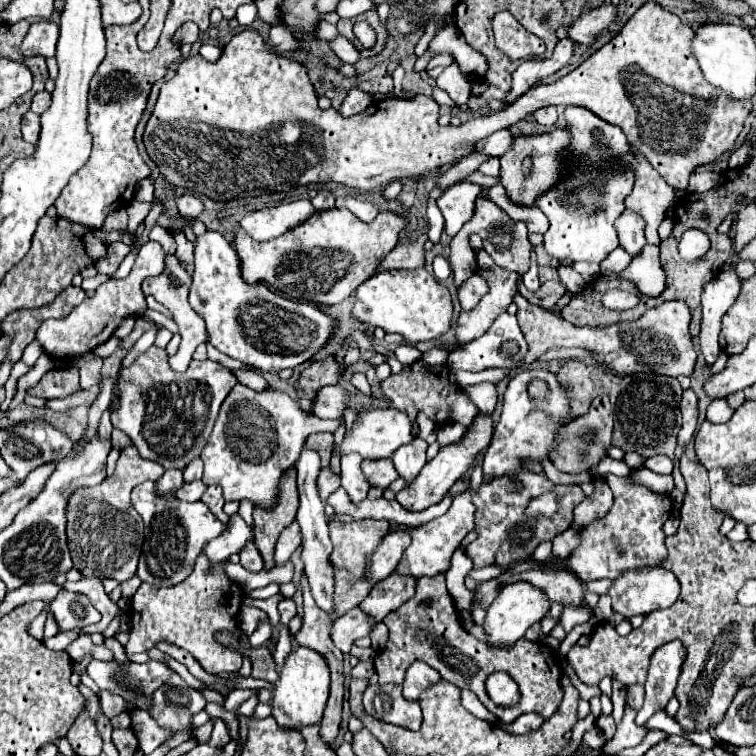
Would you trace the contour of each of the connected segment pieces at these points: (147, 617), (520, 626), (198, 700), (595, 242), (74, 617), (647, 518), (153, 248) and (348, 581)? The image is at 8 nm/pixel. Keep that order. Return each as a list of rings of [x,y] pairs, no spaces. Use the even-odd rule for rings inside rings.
[[[199,556],[195,560],[195,570],[191,572],[191,576],[187,576],[177,586],[157,588],[153,584],[143,582],[131,600],[131,610],[129,610],[131,638],[125,650],[129,654],[145,652],[153,648],[159,640],[167,640],[191,652],[193,658],[197,658],[203,670],[207,670],[209,674],[219,674],[226,670],[238,672],[243,656],[239,652],[221,646],[213,636],[217,630],[237,628],[237,614],[243,602],[241,588],[225,576],[221,566],[223,564],[209,564],[205,556]],[[211,566],[215,570],[207,572],[207,568]]]
[[[515,582],[515,584],[507,584],[501,588],[499,596],[491,602],[491,606],[485,610],[485,620],[481,624],[483,632],[487,634],[487,644],[493,648],[509,648],[513,646],[519,638],[525,636],[527,628],[537,622],[543,620],[543,616],[549,612],[549,598],[545,596],[543,590],[537,590],[535,586],[527,584],[527,582]]]
[[[171,674],[165,684],[157,688],[153,702],[149,714],[159,726],[173,730],[173,734],[189,728],[193,714],[201,712],[207,704],[207,700],[197,690],[187,688],[177,674]]]
[[[565,108],[567,128],[571,130],[569,150],[573,152],[573,168],[577,176],[569,176],[567,184],[557,184],[549,194],[537,200],[541,212],[549,218],[549,230],[545,232],[543,246],[547,254],[555,258],[603,262],[617,244],[617,232],[613,222],[625,210],[623,200],[633,188],[633,172],[615,168],[615,158],[627,152],[629,142],[621,128],[597,120],[587,108]]]
[[[61,590],[57,598],[51,602],[51,614],[59,626],[59,630],[67,632],[73,628],[83,628],[89,624],[97,624],[101,614],[93,608],[87,596]]]
[[[607,474],[605,480],[613,490],[613,506],[603,518],[593,520],[581,530],[581,542],[567,558],[567,564],[581,580],[613,578],[627,568],[657,566],[667,556],[663,524],[671,514],[669,494],[655,494],[643,484],[631,482],[631,474],[623,478]]]
[[[147,242],[139,254],[137,260],[129,272],[127,278],[123,280],[107,280],[103,282],[97,290],[95,296],[89,296],[87,300],[83,300],[67,318],[61,320],[45,320],[39,330],[37,330],[37,340],[41,342],[43,350],[51,356],[51,358],[59,358],[59,360],[69,360],[75,354],[87,354],[91,352],[95,346],[99,346],[101,342],[105,342],[101,336],[103,334],[113,334],[115,328],[129,318],[129,314],[133,312],[141,312],[147,308],[145,304],[145,296],[141,292],[141,280],[145,280],[147,276],[159,276],[161,268],[163,268],[163,258],[165,252],[161,248],[159,242]]]
[[[369,520],[366,522],[329,522],[329,536],[333,542],[331,562],[335,568],[335,594],[333,594],[333,616],[343,616],[347,610],[357,608],[361,600],[369,594],[371,584],[365,580],[365,572],[369,568],[369,556],[373,548],[383,540],[385,528],[389,528],[386,520]]]

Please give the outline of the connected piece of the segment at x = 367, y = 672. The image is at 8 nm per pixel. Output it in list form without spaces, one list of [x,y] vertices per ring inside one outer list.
[[[359,660],[359,664],[353,666],[351,676],[353,676],[353,678],[365,678],[365,680],[367,680],[373,672],[375,672],[375,670],[373,670],[373,664],[371,664],[371,662],[363,662],[363,660]]]

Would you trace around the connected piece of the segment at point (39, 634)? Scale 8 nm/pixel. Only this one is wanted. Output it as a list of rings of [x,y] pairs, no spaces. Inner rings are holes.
[[[45,606],[43,612],[29,624],[29,634],[31,634],[33,638],[37,638],[37,640],[43,640],[43,624],[45,624],[45,620],[47,620],[47,612],[49,612],[49,606]]]

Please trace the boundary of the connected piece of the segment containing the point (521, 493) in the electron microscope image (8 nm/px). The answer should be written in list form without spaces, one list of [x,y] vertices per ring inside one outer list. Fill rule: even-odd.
[[[519,470],[517,476],[511,480],[509,480],[509,476],[501,476],[493,482],[484,482],[477,492],[471,494],[471,500],[477,506],[477,516],[475,516],[477,528],[475,530],[479,532],[479,538],[467,546],[467,556],[473,560],[475,568],[485,568],[485,566],[495,564],[495,562],[501,566],[507,566],[513,560],[527,558],[533,554],[533,550],[543,540],[553,540],[557,534],[565,532],[571,526],[573,508],[583,498],[585,498],[585,494],[577,484],[555,486],[544,473],[536,474],[527,472],[527,470],[523,470],[523,472]],[[545,492],[557,494],[559,510],[551,518],[545,518],[545,516],[529,518],[525,514],[525,510],[527,510],[531,498],[537,494],[545,494]],[[501,546],[505,546],[505,554],[501,552]]]

